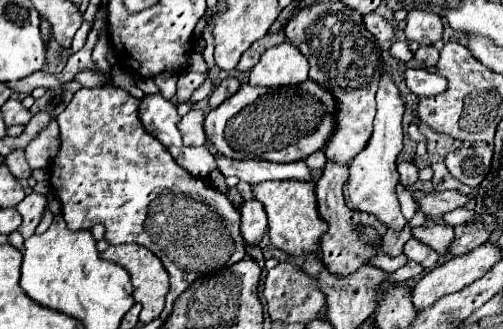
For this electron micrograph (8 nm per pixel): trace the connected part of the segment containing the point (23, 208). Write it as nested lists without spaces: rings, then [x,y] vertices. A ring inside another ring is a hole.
[[[32,192],[27,195],[17,206],[16,209],[23,216],[23,222],[21,226],[17,228],[21,232],[23,238],[29,238],[33,236],[37,224],[41,222],[43,214],[45,214],[45,208],[47,208],[47,198],[39,192]]]

